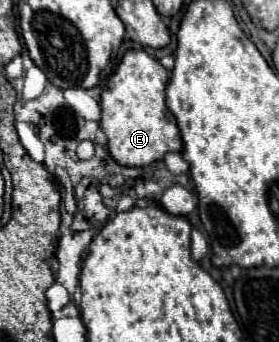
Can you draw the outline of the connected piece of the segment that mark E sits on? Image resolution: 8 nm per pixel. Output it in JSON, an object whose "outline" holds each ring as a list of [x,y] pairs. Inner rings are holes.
{"outline":[[[126,50],[100,94],[100,128],[106,134],[110,156],[122,166],[148,166],[166,152],[180,152],[182,138],[172,112],[164,102],[168,70],[144,50]]]}

